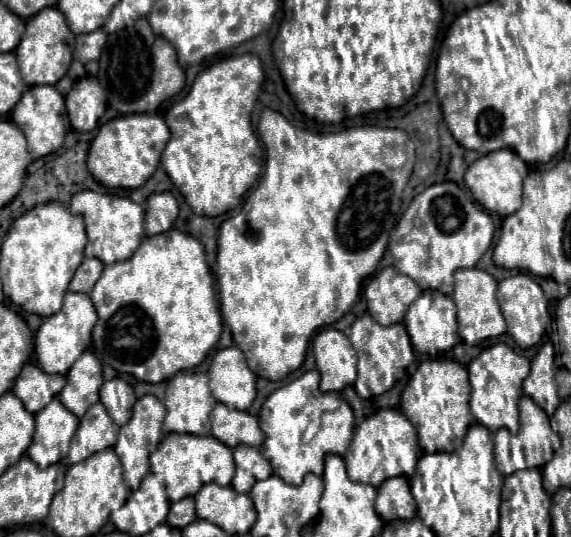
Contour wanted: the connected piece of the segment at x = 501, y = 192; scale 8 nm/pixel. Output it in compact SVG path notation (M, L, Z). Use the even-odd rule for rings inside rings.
M500 149L476 159L468 167L464 181L480 207L484 207L490 213L498 213L500 217L508 217L522 205L522 181L526 173L528 165L516 155L514 149Z

